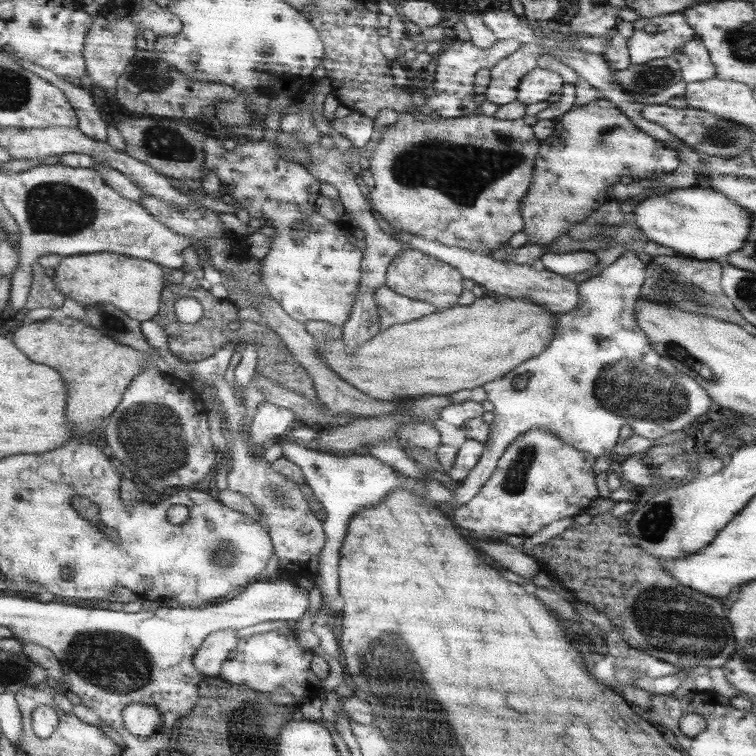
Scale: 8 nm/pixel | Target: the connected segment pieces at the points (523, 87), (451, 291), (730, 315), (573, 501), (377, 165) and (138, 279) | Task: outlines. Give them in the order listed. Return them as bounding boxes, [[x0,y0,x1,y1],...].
[[515,67,563,105],[386,248,462,311],[639,255,747,328],[451,429,598,539],[366,113,539,256],[51,252,167,323]]

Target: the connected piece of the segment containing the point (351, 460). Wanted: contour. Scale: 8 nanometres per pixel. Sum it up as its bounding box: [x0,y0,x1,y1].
[280,440,415,608]

